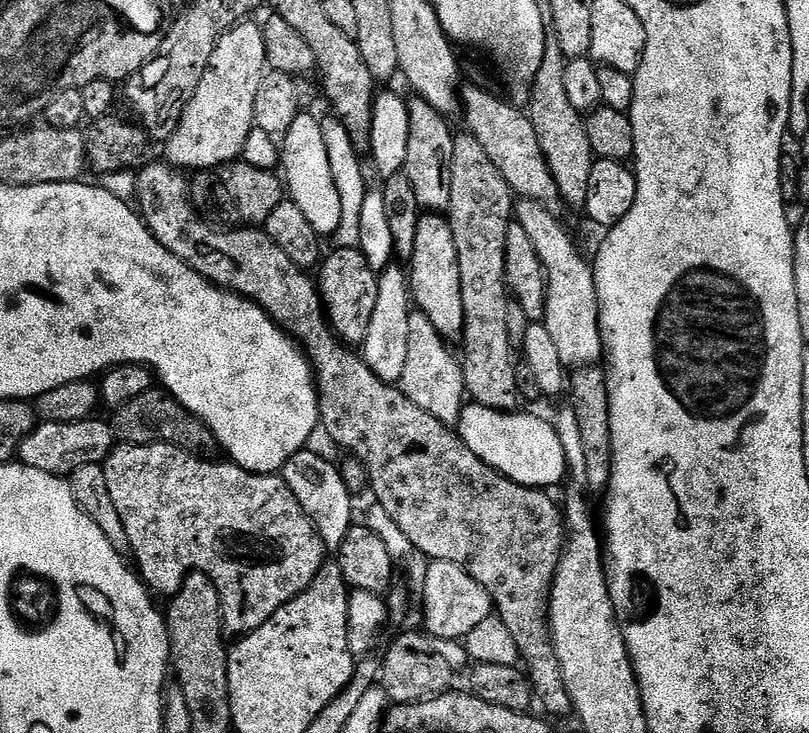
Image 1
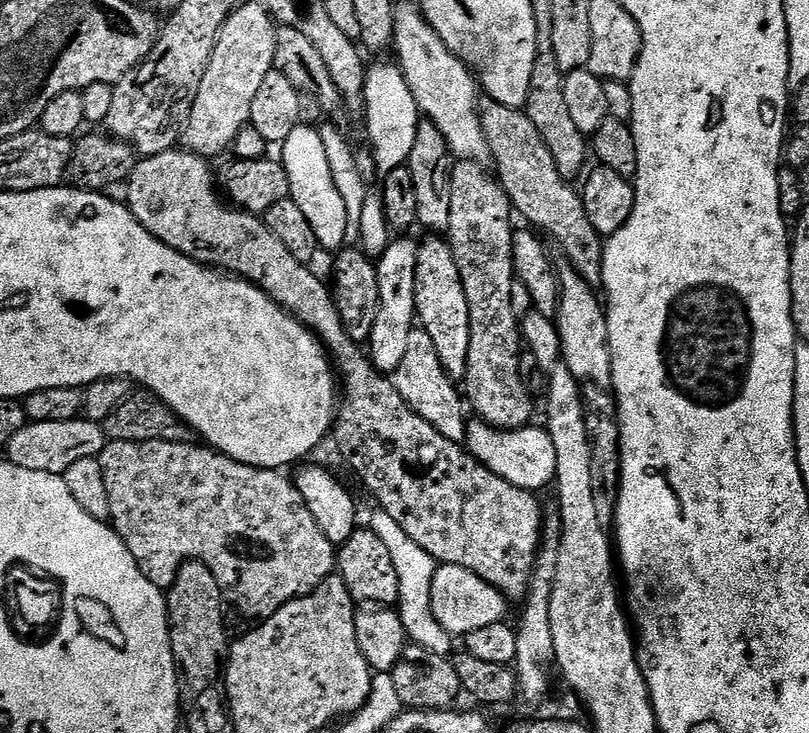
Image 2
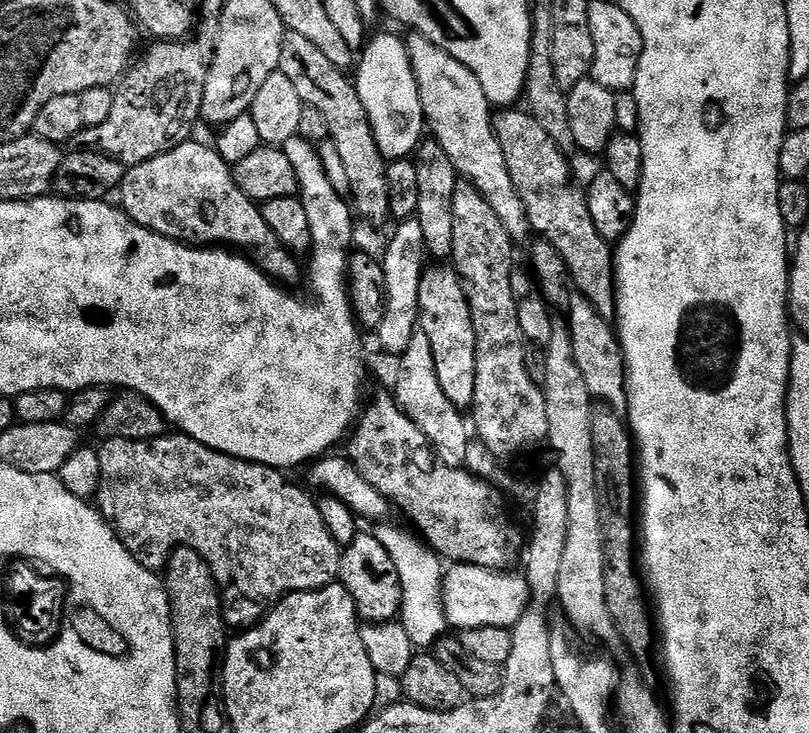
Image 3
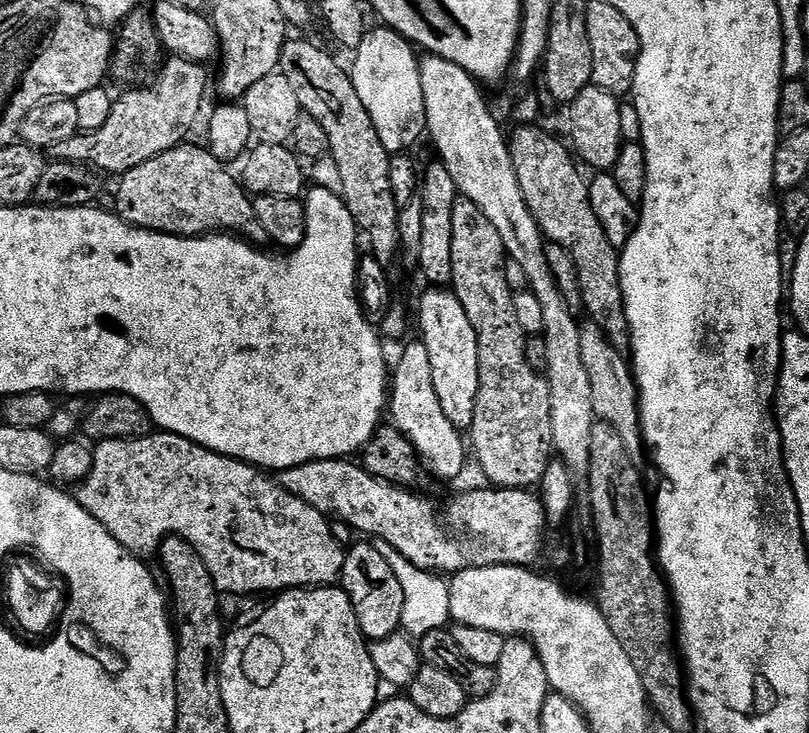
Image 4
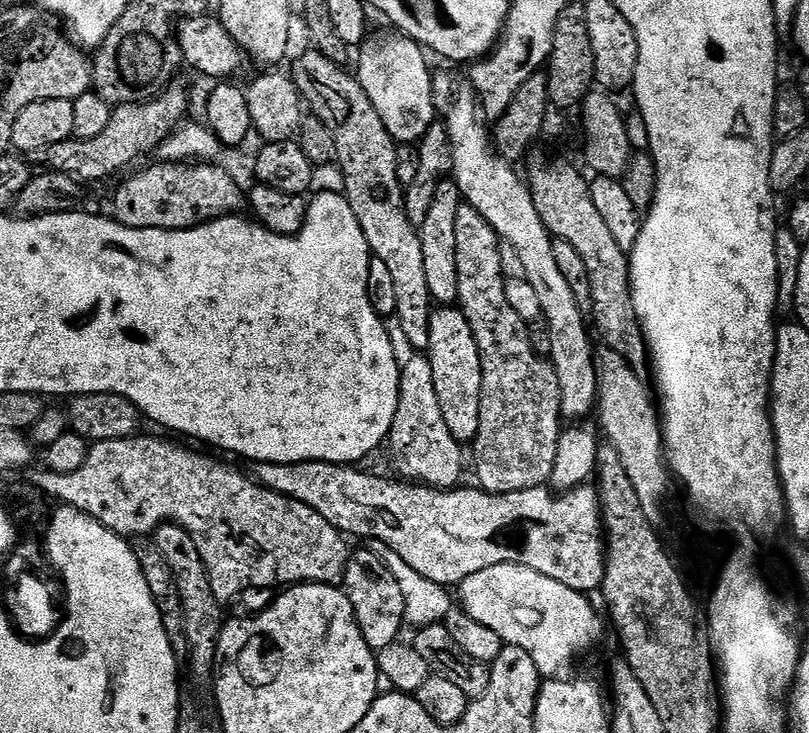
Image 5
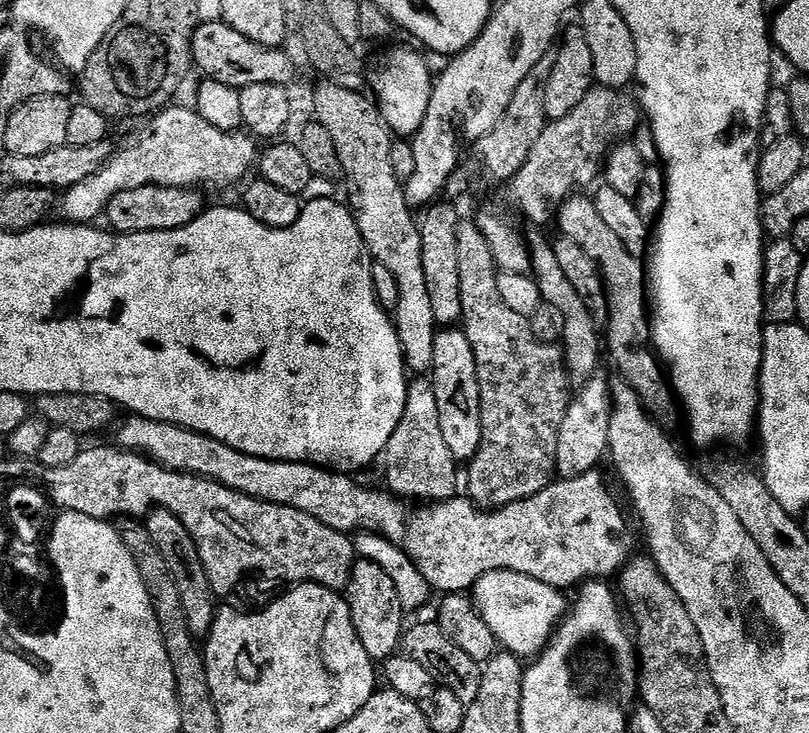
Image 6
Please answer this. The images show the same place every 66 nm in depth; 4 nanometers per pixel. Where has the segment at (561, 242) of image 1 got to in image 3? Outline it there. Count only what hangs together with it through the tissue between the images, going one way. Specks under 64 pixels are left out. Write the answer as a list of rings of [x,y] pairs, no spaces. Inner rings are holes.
[[[573,295],[572,304],[566,313],[570,338],[574,342],[574,358],[586,386],[590,386],[593,401],[616,409],[624,414],[628,411],[628,365],[624,362],[624,351],[620,345],[617,329],[584,296]]]

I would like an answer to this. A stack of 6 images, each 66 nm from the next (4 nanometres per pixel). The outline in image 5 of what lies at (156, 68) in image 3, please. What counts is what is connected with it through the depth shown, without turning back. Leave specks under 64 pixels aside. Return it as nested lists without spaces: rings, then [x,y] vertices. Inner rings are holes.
[[[173,82],[164,89],[160,95],[152,100],[144,100],[141,104],[122,104],[112,109],[110,126],[106,131],[98,134],[98,138],[89,140],[70,139],[58,142],[46,150],[35,153],[34,160],[41,165],[41,169],[49,172],[61,172],[67,176],[74,176],[81,182],[88,180],[104,180],[123,168],[131,169],[139,156],[147,152],[155,153],[160,143],[180,127],[184,116],[188,112],[188,92],[180,85]]]

